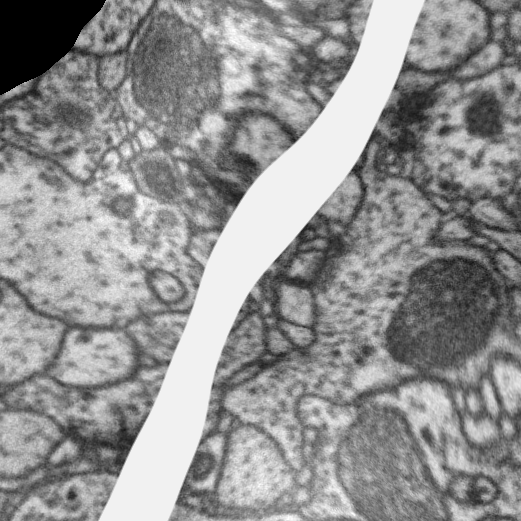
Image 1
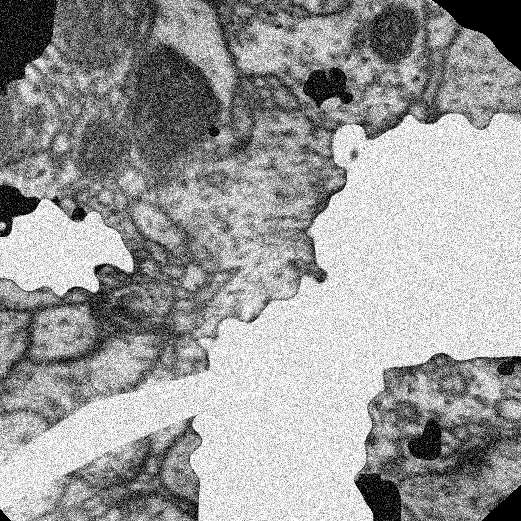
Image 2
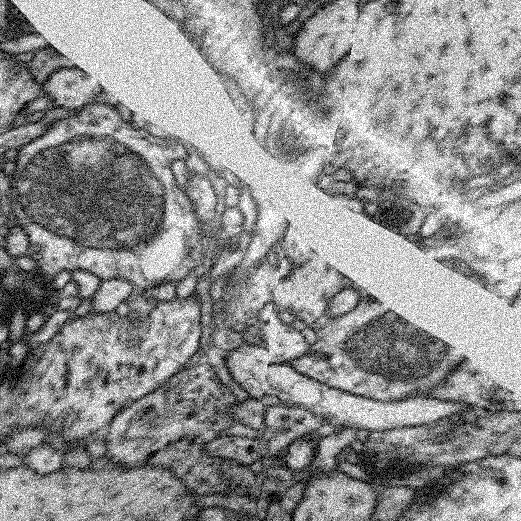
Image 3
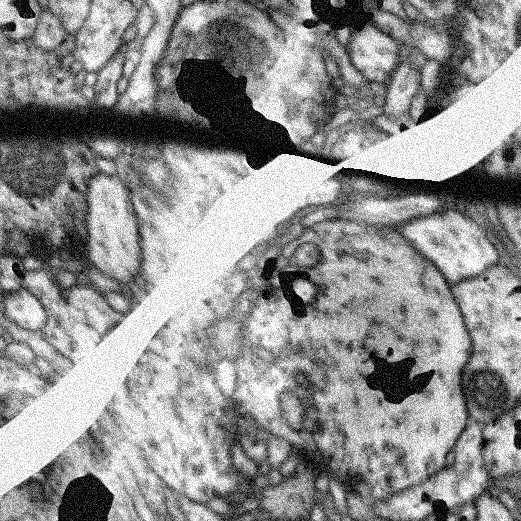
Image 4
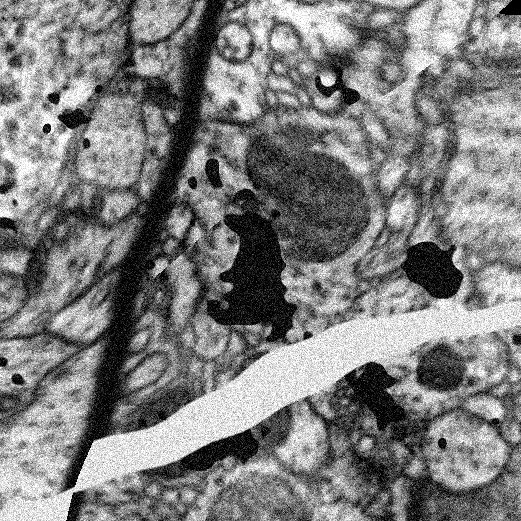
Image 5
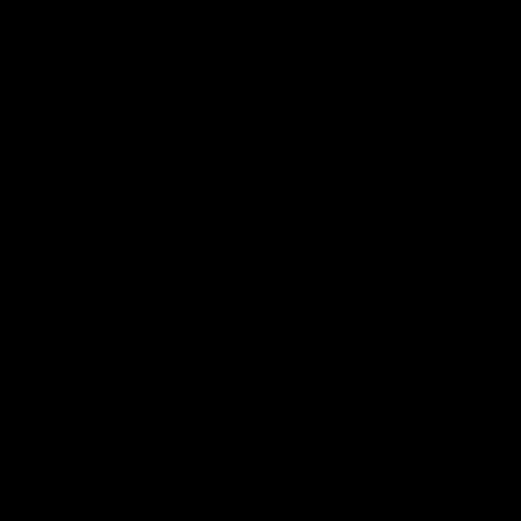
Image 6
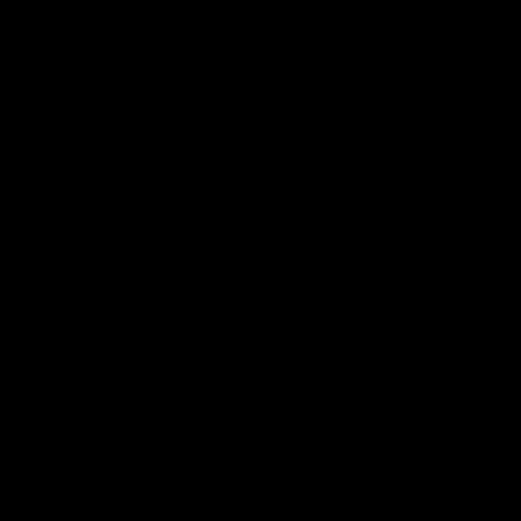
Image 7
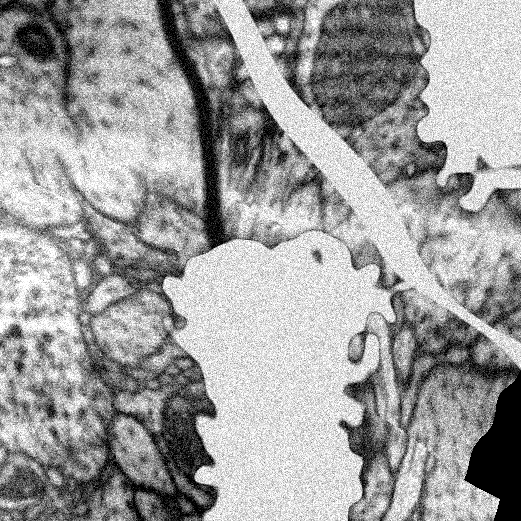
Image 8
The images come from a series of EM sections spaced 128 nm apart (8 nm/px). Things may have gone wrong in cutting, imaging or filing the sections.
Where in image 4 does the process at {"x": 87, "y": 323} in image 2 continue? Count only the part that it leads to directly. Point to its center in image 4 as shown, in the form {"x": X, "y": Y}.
{"x": 457, "y": 247}

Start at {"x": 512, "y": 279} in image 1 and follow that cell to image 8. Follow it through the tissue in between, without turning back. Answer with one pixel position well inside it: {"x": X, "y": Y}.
{"x": 396, "y": 445}

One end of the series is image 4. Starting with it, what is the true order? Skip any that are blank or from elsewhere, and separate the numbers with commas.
4, 3, 8, 1, 5, 2

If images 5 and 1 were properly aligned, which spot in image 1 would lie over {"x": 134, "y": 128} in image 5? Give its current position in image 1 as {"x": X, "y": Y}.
{"x": 281, "y": 460}

